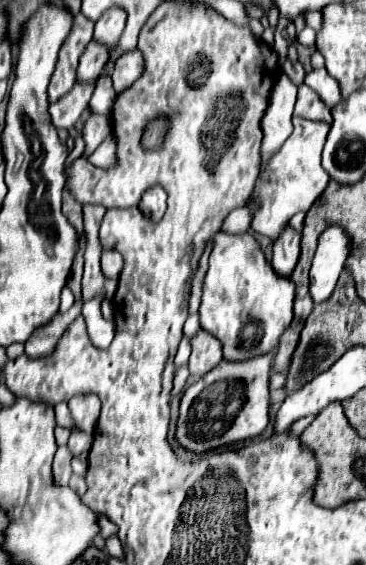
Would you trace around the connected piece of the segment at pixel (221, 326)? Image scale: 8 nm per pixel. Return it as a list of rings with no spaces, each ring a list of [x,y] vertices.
[[[252,233],[216,235],[204,279],[200,327],[220,339],[226,361],[248,361],[264,353],[274,353],[280,335],[292,323],[292,301],[292,281],[274,273]]]

